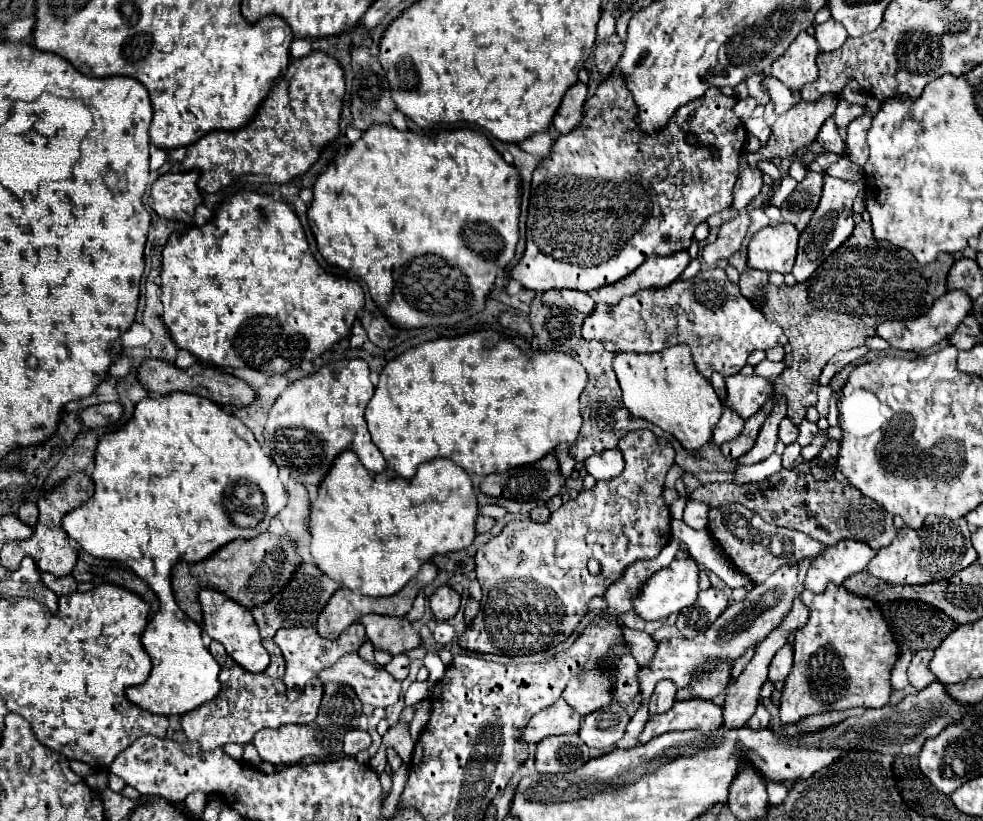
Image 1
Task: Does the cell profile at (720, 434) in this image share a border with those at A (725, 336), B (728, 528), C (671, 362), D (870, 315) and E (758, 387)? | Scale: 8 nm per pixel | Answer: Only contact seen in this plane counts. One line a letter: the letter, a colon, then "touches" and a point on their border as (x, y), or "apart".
A: apart
B: apart
C: touches (716, 424)
D: touches (736, 436)
E: touches (735, 412)

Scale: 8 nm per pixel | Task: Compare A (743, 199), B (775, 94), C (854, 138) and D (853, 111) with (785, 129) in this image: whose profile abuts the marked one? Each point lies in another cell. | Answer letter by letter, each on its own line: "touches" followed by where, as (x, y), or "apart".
A: touches (748, 162)
B: touches (790, 107)
C: apart
D: touches (836, 107)

